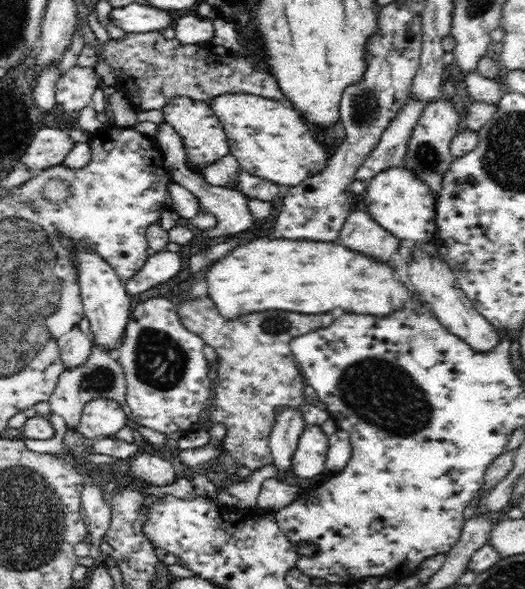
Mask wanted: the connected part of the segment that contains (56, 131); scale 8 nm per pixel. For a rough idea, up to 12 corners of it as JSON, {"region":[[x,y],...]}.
{"region":[[43,127],[22,166],[41,172],[74,148],[67,128]]}

